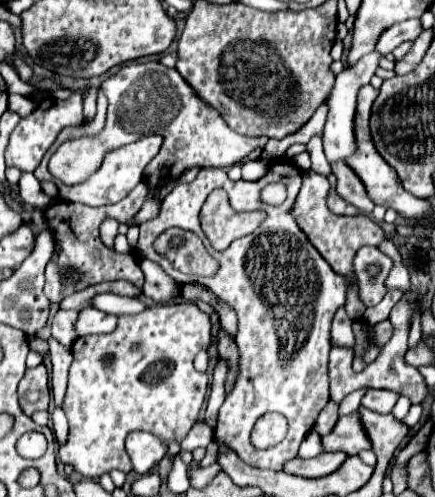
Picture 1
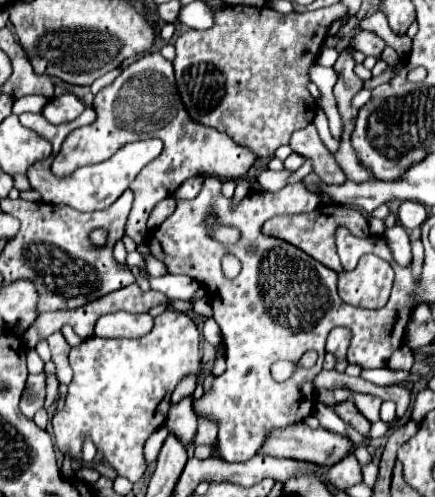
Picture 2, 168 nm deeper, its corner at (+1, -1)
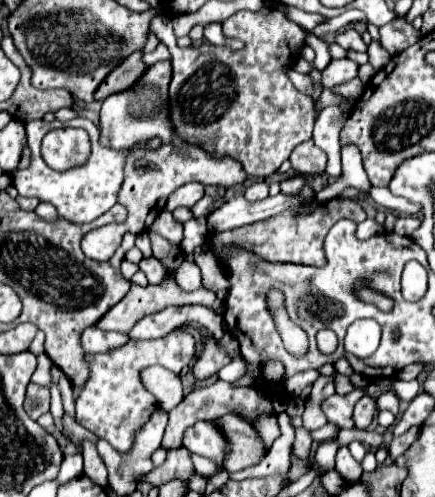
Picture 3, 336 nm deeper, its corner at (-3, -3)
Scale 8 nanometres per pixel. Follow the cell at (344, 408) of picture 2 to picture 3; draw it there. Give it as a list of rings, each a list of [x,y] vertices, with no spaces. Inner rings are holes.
[[[354,390],[346,396],[340,396],[340,394],[334,394],[330,398],[326,398],[322,402],[322,412],[324,416],[338,424],[340,428],[354,428],[354,420],[352,420],[352,410],[354,410],[354,404],[364,396],[364,390]]]

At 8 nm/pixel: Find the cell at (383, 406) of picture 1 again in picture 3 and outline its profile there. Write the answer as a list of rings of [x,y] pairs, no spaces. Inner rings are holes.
[[[364,394],[356,402],[356,408],[354,408],[354,424],[356,424],[356,428],[368,428],[370,422],[374,420],[374,414],[376,414],[376,398]]]

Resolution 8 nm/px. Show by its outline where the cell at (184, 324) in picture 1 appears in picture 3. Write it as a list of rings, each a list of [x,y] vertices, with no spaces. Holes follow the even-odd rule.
[[[174,328],[158,340],[130,340],[120,348],[112,348],[104,354],[86,354],[90,364],[90,376],[80,396],[76,398],[76,422],[106,440],[120,454],[128,454],[134,446],[138,430],[158,410],[156,398],[146,390],[140,380],[140,372],[152,364],[160,364],[174,374],[196,360],[196,340],[184,328]]]

